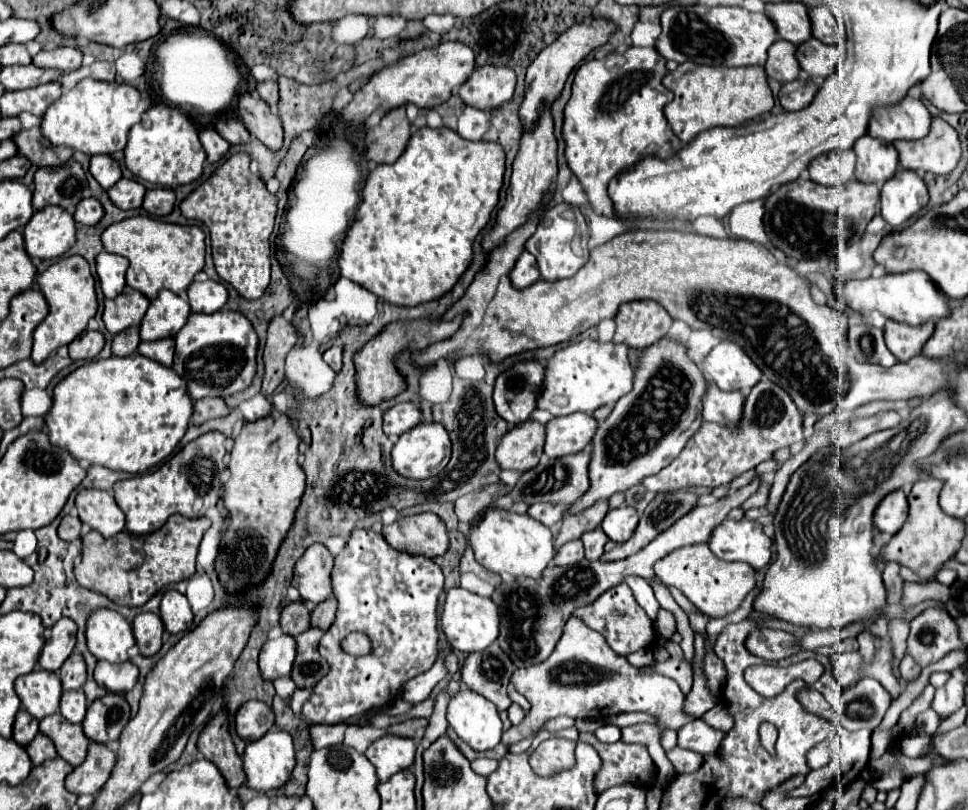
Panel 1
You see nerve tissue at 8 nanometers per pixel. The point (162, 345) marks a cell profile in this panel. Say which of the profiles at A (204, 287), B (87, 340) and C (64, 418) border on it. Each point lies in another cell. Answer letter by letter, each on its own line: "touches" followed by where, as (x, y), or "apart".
A: apart
B: apart
C: touches (153, 360)

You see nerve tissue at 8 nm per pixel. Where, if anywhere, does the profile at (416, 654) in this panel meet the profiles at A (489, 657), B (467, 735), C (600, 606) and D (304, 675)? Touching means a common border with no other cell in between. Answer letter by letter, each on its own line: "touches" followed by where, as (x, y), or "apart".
A: apart
B: apart
C: apart
D: touches (323, 658)

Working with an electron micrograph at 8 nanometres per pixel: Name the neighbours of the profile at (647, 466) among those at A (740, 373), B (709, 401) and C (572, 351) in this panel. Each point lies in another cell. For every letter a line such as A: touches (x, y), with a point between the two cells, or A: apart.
A: touches (702, 371)
B: touches (701, 399)
C: touches (630, 390)

